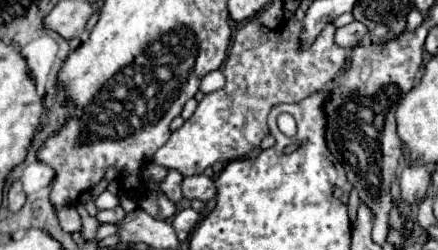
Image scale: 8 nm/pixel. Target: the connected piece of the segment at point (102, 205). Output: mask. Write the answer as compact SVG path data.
M105 189L97 199L95 199L97 209L115 209L119 205L119 197L115 193L111 193L109 189Z

